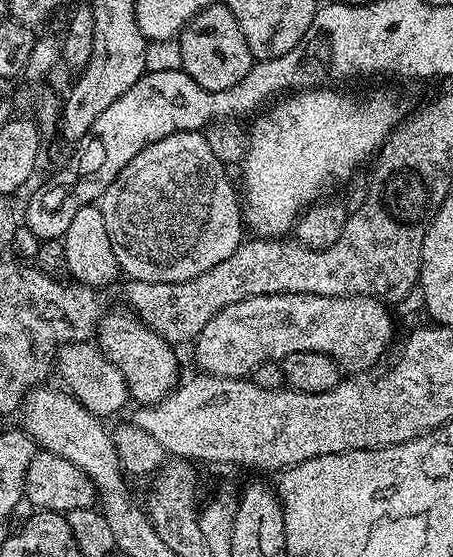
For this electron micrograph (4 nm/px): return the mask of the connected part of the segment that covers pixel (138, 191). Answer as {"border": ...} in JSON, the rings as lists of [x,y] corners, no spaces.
{"border":[[[195,130],[163,136],[163,140],[155,140],[155,144],[143,148],[143,152],[139,152],[139,156],[135,156],[131,160],[131,164],[127,164],[127,168],[123,168],[123,172],[119,172],[119,176],[115,176],[111,188],[107,188],[105,195],[99,199],[103,220],[107,224],[107,236],[111,236],[111,248],[115,248],[115,260],[120,273],[122,275],[129,274],[125,276],[139,282],[182,282],[191,280],[195,276],[207,272],[207,268],[215,268],[215,264],[227,260],[227,256],[231,256],[231,252],[235,252],[235,248],[240,246],[243,241],[243,235],[241,235],[243,206],[239,201],[238,187],[236,185],[233,187],[229,183],[229,174],[225,170],[228,170],[226,163],[221,162],[219,156],[215,156],[215,152],[211,152],[204,133]]]}

